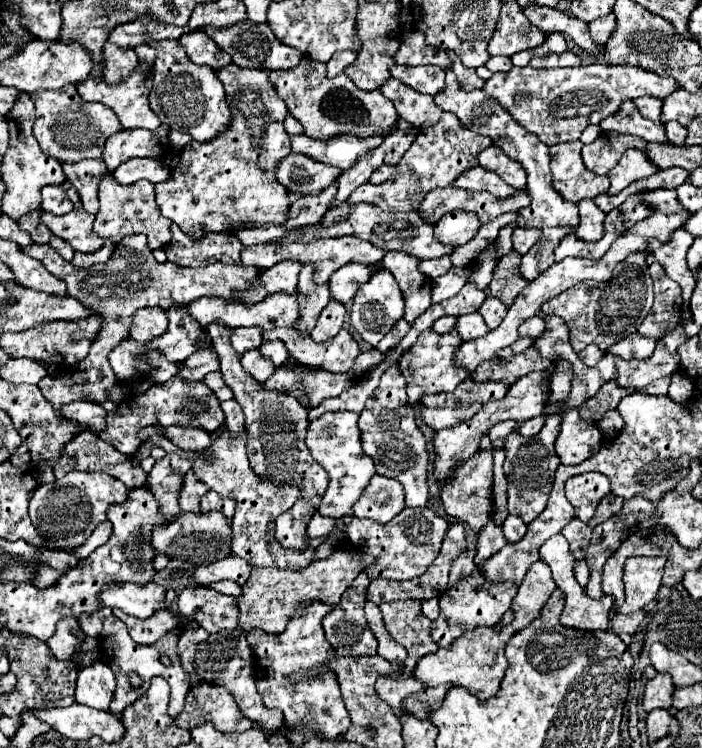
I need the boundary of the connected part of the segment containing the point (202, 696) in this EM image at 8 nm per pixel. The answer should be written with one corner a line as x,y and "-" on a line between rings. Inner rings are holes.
205,682
189,690
185,710
183,714
179,714
175,724
179,728
193,730
203,722
211,722
215,730
221,732
245,732
249,728
255,728
249,718
241,718
233,696
225,688
209,686

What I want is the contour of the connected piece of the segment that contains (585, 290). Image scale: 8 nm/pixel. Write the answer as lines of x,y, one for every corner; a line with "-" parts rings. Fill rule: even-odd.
633,254
613,270
613,278
607,284
592,280
581,282
573,286
573,290
559,294
559,298
545,302
545,306
541,306
541,312
545,316
559,316
565,320
575,352
581,352
589,344
595,344
605,352
617,340
637,332
643,318
649,314
651,304
653,280
649,276
649,264
639,254

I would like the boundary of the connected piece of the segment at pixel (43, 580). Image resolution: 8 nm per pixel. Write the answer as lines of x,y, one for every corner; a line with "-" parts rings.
37,564
35,568
37,568
37,576
31,580
31,584
33,584
33,586
37,586
39,590
43,590
43,588
49,588
49,586
57,584
57,582
59,582
59,578
63,576
63,572
53,570
53,568
45,566
45,564

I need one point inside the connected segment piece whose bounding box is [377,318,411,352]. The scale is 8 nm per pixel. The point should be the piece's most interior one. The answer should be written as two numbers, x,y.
394,335

